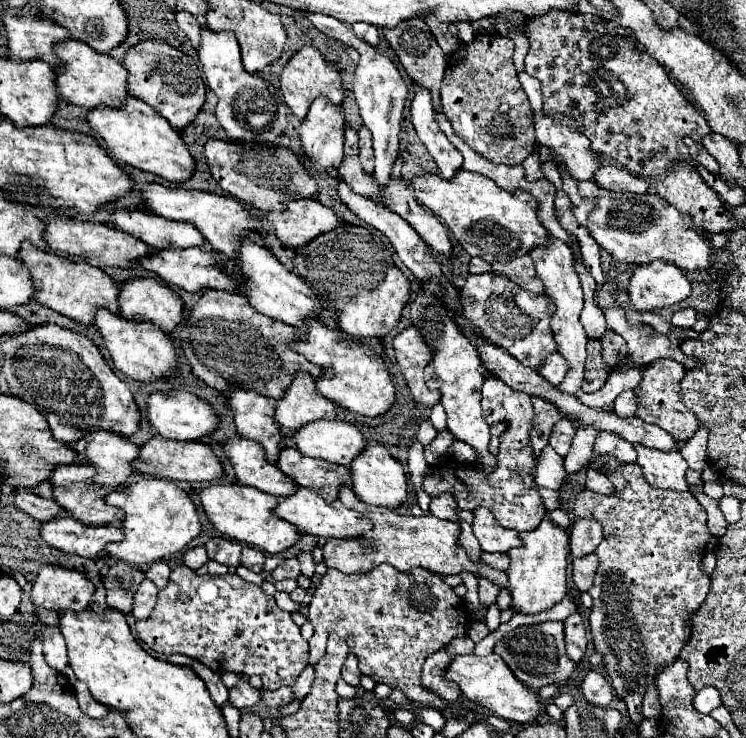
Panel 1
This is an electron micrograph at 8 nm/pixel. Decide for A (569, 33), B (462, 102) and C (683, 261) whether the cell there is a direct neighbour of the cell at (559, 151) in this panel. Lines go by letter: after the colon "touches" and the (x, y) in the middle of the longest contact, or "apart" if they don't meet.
A: touches (577, 130)
B: touches (534, 129)
C: touches (587, 196)

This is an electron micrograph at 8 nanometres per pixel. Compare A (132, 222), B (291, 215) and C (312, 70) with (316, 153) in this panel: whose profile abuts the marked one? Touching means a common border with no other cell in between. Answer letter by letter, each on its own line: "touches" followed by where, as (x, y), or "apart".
A: apart
B: apart
C: touches (315, 99)

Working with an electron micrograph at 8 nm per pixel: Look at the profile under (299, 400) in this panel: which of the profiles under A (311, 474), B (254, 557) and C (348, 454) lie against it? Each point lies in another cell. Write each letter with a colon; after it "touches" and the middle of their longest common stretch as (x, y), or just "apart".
A: apart
B: apart
C: touches (310, 421)

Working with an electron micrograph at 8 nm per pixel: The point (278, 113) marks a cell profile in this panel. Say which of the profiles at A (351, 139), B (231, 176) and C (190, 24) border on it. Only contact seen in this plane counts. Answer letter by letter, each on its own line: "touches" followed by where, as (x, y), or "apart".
A: apart
B: touches (235, 141)
C: touches (200, 37)

